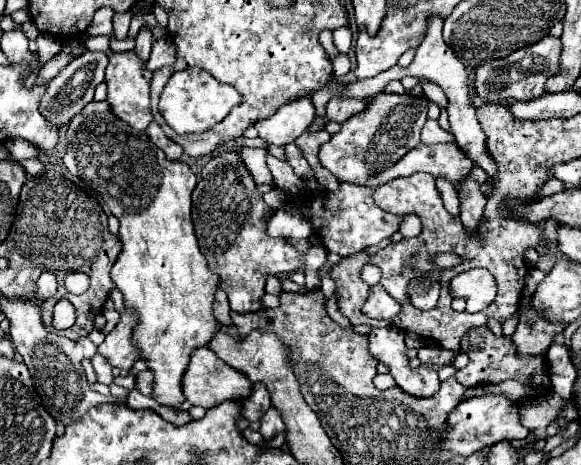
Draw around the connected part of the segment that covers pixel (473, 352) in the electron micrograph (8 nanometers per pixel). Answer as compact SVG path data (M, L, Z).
M487 326L471 328L463 336L461 352L469 356L469 364L455 372L455 380L463 384L465 388L473 386L489 386L489 384L501 384L505 380L517 380L523 386L531 386L537 394L547 394L551 390L549 382L549 370L547 370L547 352L533 354L531 358L517 354L515 344L509 336L495 336Z

